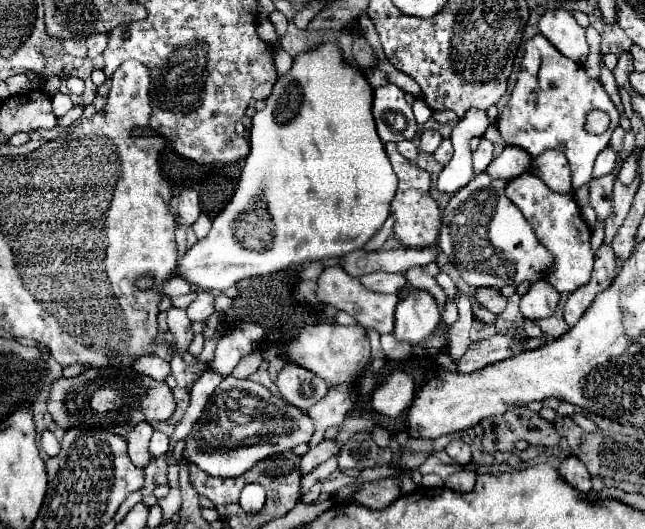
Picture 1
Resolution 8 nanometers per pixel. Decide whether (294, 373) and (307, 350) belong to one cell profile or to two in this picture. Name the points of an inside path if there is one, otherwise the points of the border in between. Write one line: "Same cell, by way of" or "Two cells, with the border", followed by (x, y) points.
Two cells, with the border (285, 363), (295, 362), (300, 364), (300, 366), (311, 370), (320, 378), (323, 378), (329, 384), (329, 387)

